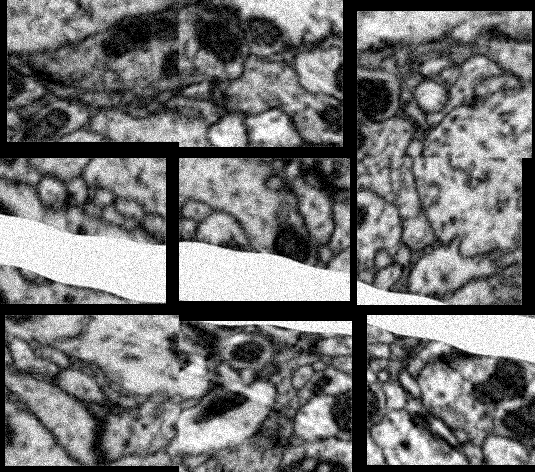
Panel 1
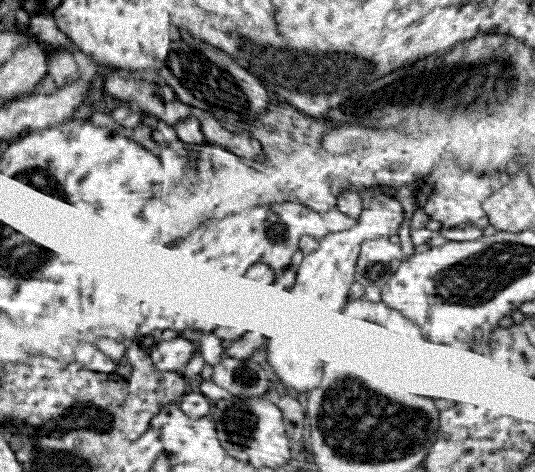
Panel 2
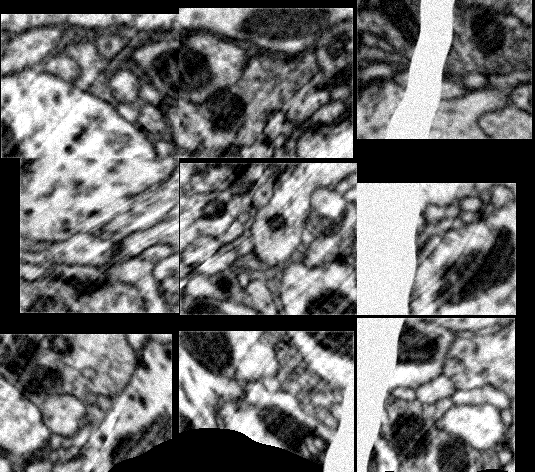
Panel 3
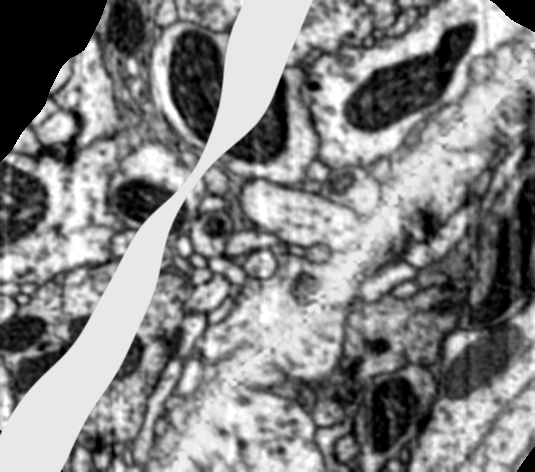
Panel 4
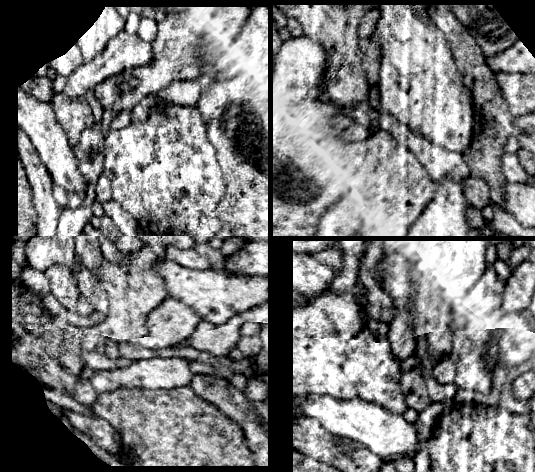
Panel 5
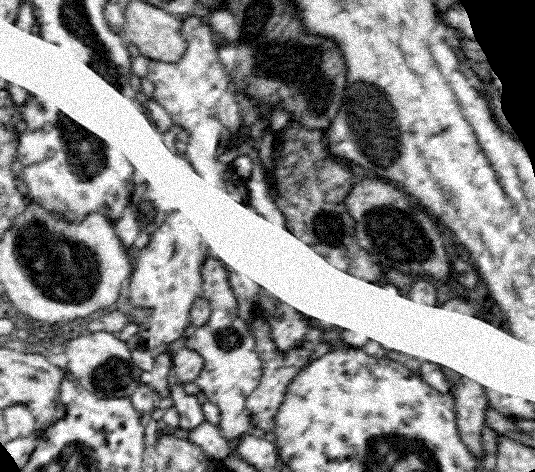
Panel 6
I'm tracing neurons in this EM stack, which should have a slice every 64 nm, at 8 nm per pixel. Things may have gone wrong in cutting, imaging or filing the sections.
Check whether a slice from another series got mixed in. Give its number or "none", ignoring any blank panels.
5

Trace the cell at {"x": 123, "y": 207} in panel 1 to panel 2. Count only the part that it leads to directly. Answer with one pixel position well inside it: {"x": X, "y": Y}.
{"x": 421, "y": 238}

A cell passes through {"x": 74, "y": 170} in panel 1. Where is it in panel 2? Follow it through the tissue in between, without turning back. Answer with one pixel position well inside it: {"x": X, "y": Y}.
{"x": 516, "y": 210}

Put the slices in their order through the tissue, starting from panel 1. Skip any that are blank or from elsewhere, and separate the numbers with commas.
1, 3, 6, 4, 2

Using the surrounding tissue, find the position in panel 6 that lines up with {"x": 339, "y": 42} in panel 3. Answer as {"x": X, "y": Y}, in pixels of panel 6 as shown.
{"x": 329, "y": 93}

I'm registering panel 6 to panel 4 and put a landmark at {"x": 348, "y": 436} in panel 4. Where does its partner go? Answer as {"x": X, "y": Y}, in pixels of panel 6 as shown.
{"x": 413, "y": 293}

